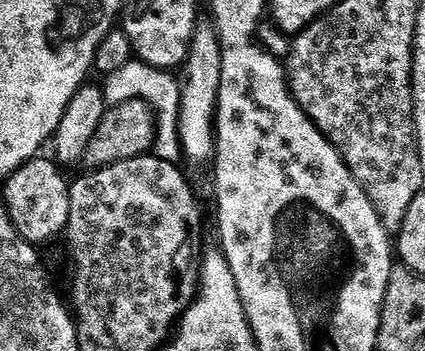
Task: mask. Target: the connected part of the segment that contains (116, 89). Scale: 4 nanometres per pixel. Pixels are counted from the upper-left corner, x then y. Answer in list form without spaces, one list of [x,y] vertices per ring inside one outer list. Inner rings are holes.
[[[137,58],[131,61],[114,71],[106,84],[103,83],[105,105],[117,106],[132,99],[142,99],[147,103],[155,111],[157,118],[153,155],[167,162],[177,163],[183,155],[179,136],[181,83],[169,71],[158,70]]]

